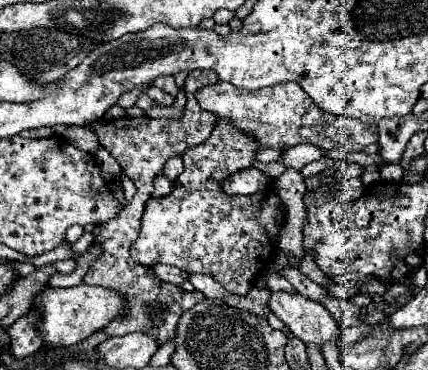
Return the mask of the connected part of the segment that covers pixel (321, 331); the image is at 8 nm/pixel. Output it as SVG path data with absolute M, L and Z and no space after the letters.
M272 292L270 300L268 300L268 308L302 342L314 342L314 344L322 346L332 336L340 334L340 326L330 316L330 312L322 304L302 296L298 292L292 292L292 294Z

